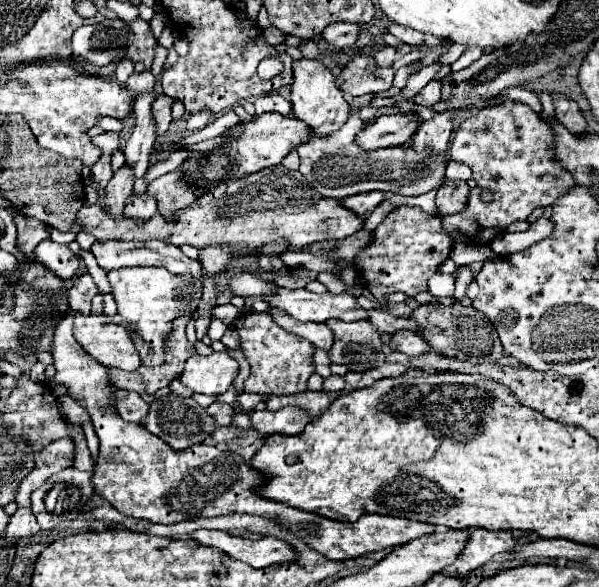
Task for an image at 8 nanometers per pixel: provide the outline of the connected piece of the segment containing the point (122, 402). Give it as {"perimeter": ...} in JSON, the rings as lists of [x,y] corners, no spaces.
{"perimeter":[[[116,390],[116,408],[118,414],[128,422],[144,422],[146,414],[150,412],[148,402],[140,394],[126,390]]]}

